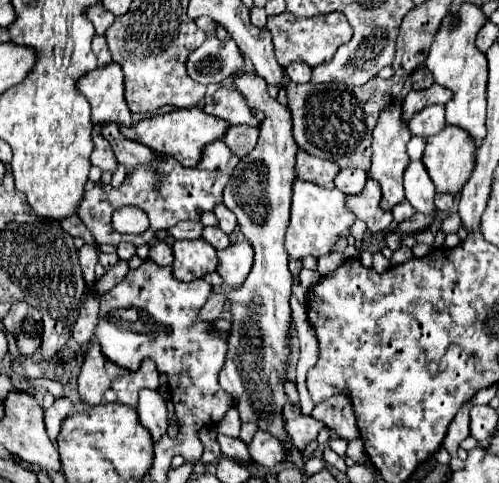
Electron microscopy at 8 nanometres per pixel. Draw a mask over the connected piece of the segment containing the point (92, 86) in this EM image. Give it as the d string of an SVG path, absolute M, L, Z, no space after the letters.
M112 61L84 73L76 85L92 105L92 123L116 121L126 127L132 125L132 113L124 95L124 71L118 63Z

